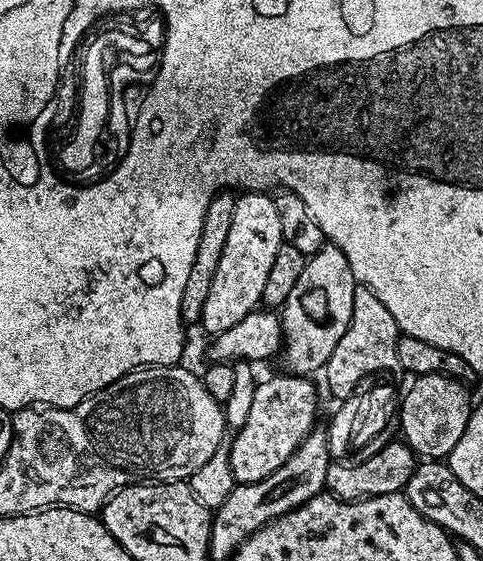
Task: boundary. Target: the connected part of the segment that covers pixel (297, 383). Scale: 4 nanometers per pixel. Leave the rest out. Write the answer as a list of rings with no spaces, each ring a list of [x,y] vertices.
[[[282,375],[256,383],[249,418],[245,418],[245,426],[234,433],[235,441],[230,441],[228,460],[236,484],[252,484],[261,482],[261,478],[269,478],[269,474],[273,474],[273,470],[277,470],[277,466],[281,466],[316,427],[319,396],[310,384],[312,381],[305,376]]]

